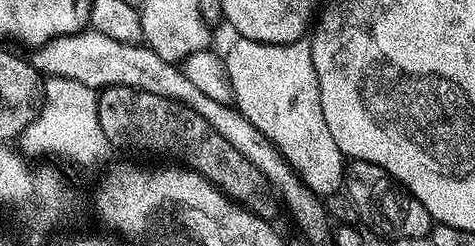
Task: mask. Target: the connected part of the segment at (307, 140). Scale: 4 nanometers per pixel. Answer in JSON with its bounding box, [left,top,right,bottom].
[225,37,345,193]

